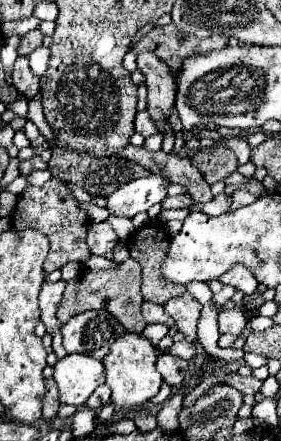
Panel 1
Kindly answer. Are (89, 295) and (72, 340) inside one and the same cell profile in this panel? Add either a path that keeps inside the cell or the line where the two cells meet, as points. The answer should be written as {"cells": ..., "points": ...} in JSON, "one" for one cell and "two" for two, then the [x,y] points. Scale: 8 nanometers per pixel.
{"cells":"two","points":[[62,323],[69,322],[73,316],[77,316],[81,312],[106,310],[117,318],[126,331]]}

